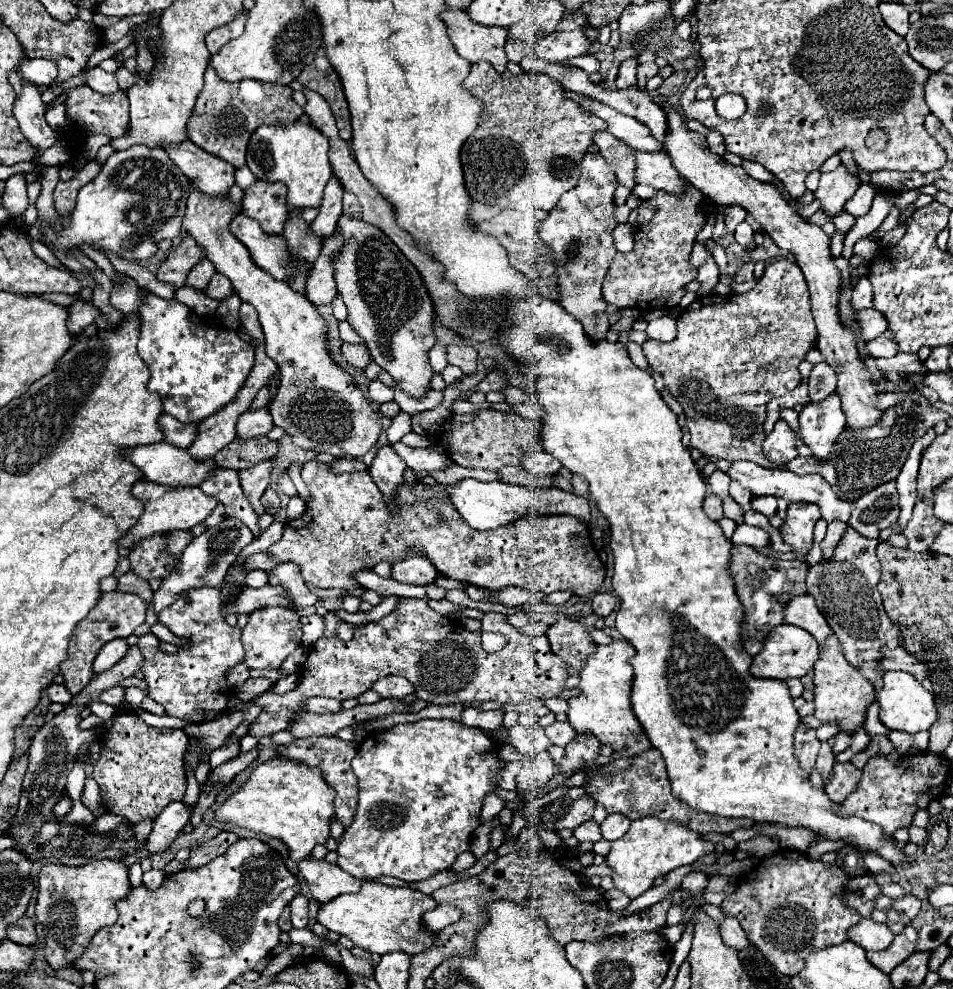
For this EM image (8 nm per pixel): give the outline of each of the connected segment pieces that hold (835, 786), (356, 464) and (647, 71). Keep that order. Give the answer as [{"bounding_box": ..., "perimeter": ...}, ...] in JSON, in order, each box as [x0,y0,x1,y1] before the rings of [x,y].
[{"bounding_box":[826,762,860,802],"perimeter":[[[850,762],[846,764],[834,764],[832,770],[832,778],[826,784],[826,794],[834,800],[834,802],[844,802],[844,798],[848,798],[848,794],[858,786],[860,782],[860,770],[854,768]]]},{"bounding_box":[330,458,368,472],"perimeter":[[[358,458],[336,460],[336,462],[332,462],[330,466],[332,466],[332,470],[336,470],[336,472],[360,472],[360,470],[366,470],[366,468],[368,468],[368,466],[366,466],[362,460],[358,460]]]},{"bounding_box":[638,62,658,88],"perimeter":[[[644,62],[638,66],[638,84],[644,88],[646,82],[658,74],[658,64],[656,62]]]}]

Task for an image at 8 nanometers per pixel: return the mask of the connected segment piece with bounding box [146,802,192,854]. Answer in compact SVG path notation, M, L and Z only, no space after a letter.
M172 802L168 804L162 814L154 820L154 828L148 836L148 852L160 854L170 848L170 844L176 840L176 836L182 832L184 824L190 820L192 810L184 806L184 802Z

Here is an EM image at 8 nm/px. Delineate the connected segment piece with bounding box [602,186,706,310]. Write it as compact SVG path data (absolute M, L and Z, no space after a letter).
M688 186L682 198L658 192L658 196L648 200L658 208L658 212L648 224L636 230L634 250L628 254L618 252L614 256L602 286L602 296L608 304L642 310L666 310L666 306L676 308L680 304L680 298L686 294L684 286L696 276L696 268L688 262L688 258L694 240L706 222L706 216L698 208L702 200L704 196L692 186Z

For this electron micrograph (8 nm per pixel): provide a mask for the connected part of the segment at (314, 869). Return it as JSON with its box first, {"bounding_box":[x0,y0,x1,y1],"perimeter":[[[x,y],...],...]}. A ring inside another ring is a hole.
{"bounding_box":[298,860,364,904],"perimeter":[[[300,860],[298,870],[306,878],[310,894],[320,904],[330,902],[330,898],[336,898],[340,894],[358,892],[364,884],[358,878],[352,878],[346,870],[340,870],[340,866],[328,864],[326,860]]]}

